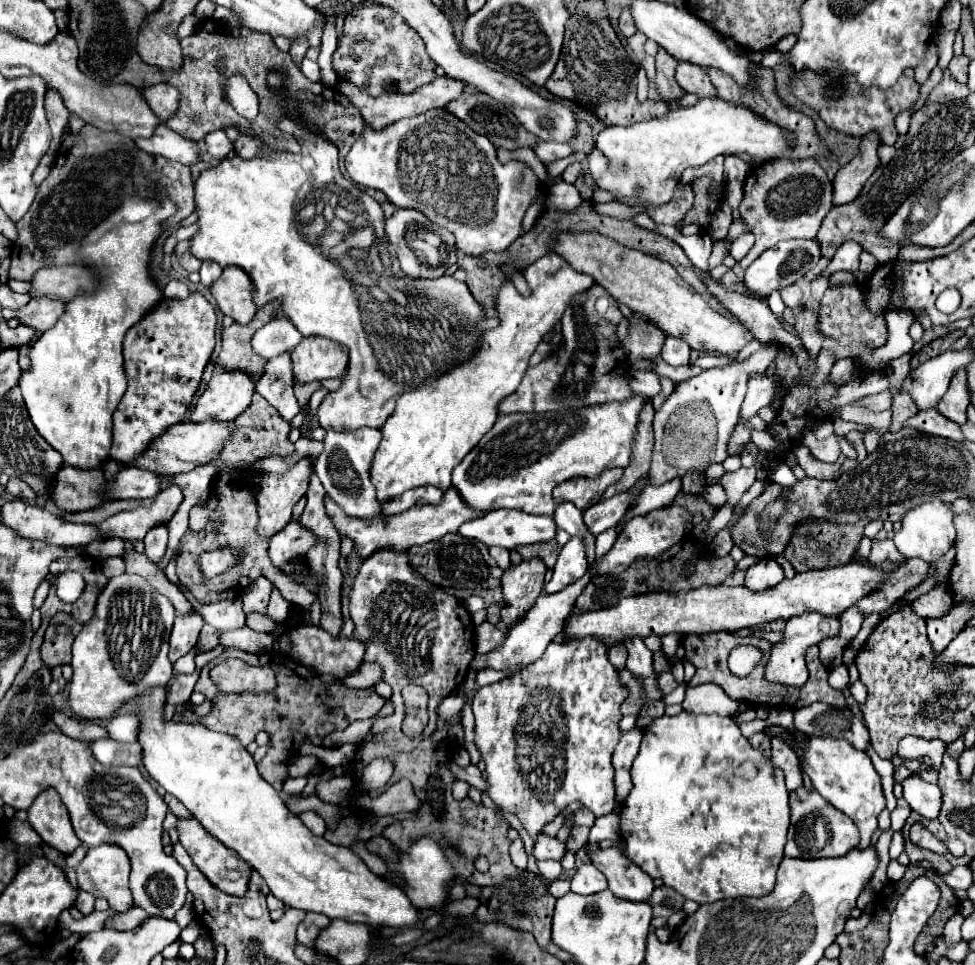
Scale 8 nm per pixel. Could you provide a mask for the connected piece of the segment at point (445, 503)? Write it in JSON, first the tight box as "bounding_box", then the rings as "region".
{"bounding_box":[326,488,486,558],"region":[[[448,488],[438,504],[428,504],[424,500],[418,500],[416,506],[412,506],[404,514],[392,516],[388,520],[388,524],[382,524],[380,516],[370,520],[370,522],[350,518],[338,508],[338,504],[330,496],[326,496],[326,512],[332,516],[332,520],[336,524],[336,530],[354,540],[358,552],[364,558],[368,558],[372,552],[376,552],[380,548],[392,548],[392,550],[400,552],[404,548],[412,548],[416,544],[426,544],[430,540],[440,540],[448,532],[456,532],[464,522],[468,522],[472,518],[480,518],[480,516],[486,514],[486,512],[476,512],[474,508],[468,508],[468,504],[464,504],[464,500],[460,500],[460,492],[456,492],[456,488]]]}

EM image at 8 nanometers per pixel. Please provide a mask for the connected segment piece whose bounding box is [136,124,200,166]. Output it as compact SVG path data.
M158 124L152 138L138 138L136 146L148 154L160 154L168 160L182 162L186 166L198 160L198 146L194 140L188 140L174 131L166 124Z

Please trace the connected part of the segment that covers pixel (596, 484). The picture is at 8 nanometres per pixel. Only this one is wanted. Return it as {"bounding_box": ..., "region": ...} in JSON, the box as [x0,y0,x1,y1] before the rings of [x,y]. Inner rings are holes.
{"bounding_box":[554,468,624,510],"region":[[[612,468],[608,472],[602,472],[598,478],[572,478],[564,480],[564,484],[558,484],[554,488],[554,500],[570,500],[580,510],[586,510],[594,502],[598,502],[600,494],[614,482],[618,482],[624,474],[624,468]]]}

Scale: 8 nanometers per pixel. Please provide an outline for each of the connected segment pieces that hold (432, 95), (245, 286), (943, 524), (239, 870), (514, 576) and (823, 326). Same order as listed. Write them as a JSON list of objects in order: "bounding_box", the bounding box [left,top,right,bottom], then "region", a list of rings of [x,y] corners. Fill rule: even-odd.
[{"bounding_box":[338,74,466,130],"region":[[[444,74],[444,76],[438,76],[432,84],[420,86],[420,88],[418,88],[416,92],[412,92],[412,94],[404,94],[404,92],[384,92],[384,96],[374,98],[374,96],[368,96],[368,92],[364,92],[362,88],[356,88],[356,84],[340,82],[338,88],[339,91],[342,92],[342,94],[346,94],[346,96],[352,100],[352,104],[362,112],[362,118],[364,118],[368,124],[372,124],[372,128],[380,130],[380,128],[384,128],[384,126],[388,126],[388,124],[400,120],[400,118],[416,116],[416,114],[420,114],[420,112],[426,112],[426,110],[432,110],[432,108],[440,108],[440,106],[450,104],[452,100],[456,100],[456,98],[464,92],[464,86],[466,86],[464,82],[452,80],[450,76]]]},{"bounding_box":[210,266,258,324],"region":[[[226,266],[222,276],[210,288],[218,308],[240,324],[248,324],[258,312],[250,276],[236,266]]]},{"bounding_box":[894,502,956,564],"region":[[[942,502],[920,504],[906,512],[906,516],[902,520],[902,530],[894,534],[894,544],[906,558],[922,558],[932,564],[934,560],[942,558],[954,546],[956,528],[954,528],[952,518],[954,518],[954,514],[948,508],[948,504],[942,504]]]},{"bounding_box":[178,818,250,896],"region":[[[196,818],[180,820],[178,822],[178,836],[180,836],[180,842],[186,848],[186,852],[192,856],[194,864],[202,870],[202,874],[212,884],[216,884],[216,888],[220,888],[226,894],[234,894],[234,896],[242,896],[246,892],[246,884],[250,878],[250,864],[244,862],[236,852],[226,848],[220,840],[208,836],[208,832],[204,832],[204,828],[200,828],[200,822]]]},{"bounding_box":[502,558,546,626],"region":[[[538,558],[522,560],[520,564],[512,564],[506,568],[502,576],[502,590],[504,590],[504,610],[502,620],[512,626],[518,616],[526,614],[536,598],[542,594],[546,564]]]},{"bounding_box":[818,286,888,346],"region":[[[840,286],[840,288],[828,288],[818,310],[818,328],[826,338],[842,338],[842,336],[858,336],[858,340],[870,342],[874,346],[882,346],[888,338],[888,328],[884,322],[884,316],[872,314],[864,304],[864,292],[862,286]]]}]

